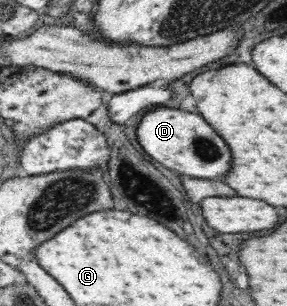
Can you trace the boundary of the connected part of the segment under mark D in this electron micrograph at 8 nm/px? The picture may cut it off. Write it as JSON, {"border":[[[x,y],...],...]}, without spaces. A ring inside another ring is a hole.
{"border":[[[155,107],[147,111],[136,130],[137,140],[141,148],[169,168],[177,170],[181,175],[198,179],[221,180],[230,169],[231,152],[221,136],[199,113],[187,112],[169,107]]]}

